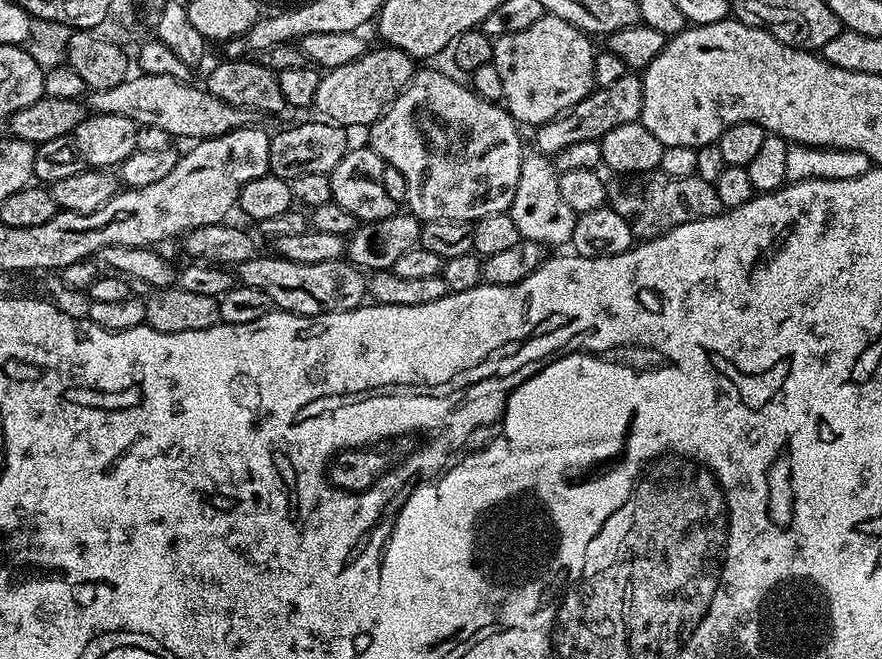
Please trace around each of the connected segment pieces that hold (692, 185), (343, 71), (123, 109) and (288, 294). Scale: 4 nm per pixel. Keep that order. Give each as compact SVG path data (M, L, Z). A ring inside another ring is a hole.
M662 171L635 172L634 174L616 174L607 181L607 207L619 214L630 226L637 241L653 240L664 236L686 222L698 222L702 218L719 216L722 209L718 202L716 185L702 182L697 176L674 178Z
M379 46L365 51L354 62L346 62L346 66L327 69L318 82L315 111L323 119L353 130L359 124L371 126L384 112L384 109L396 99L398 93L411 82L414 75L413 57L402 50Z
M132 74L118 86L110 86L110 90L89 91L86 108L92 114L122 114L122 118L130 118L135 124L156 126L170 138L185 136L188 142L209 140L253 123L253 113L230 106L194 85L187 80L166 78L166 74Z
M257 254L246 262L235 265L235 279L246 286L254 286L254 290L263 290L270 302L281 312L298 314L299 316L321 316L327 312L349 312L361 307L366 300L366 276L354 264L341 258L330 262L290 262L275 254Z

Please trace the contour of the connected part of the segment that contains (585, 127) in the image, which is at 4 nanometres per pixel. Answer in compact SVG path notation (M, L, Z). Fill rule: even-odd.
M628 70L614 86L596 88L582 102L570 106L568 112L563 112L560 116L555 116L550 122L539 125L535 129L536 144L535 151L541 152L549 158L554 158L566 146L574 146L574 142L590 142L591 140L601 140L610 130L617 126L637 123L642 114L642 102L644 101L644 81L635 71Z

